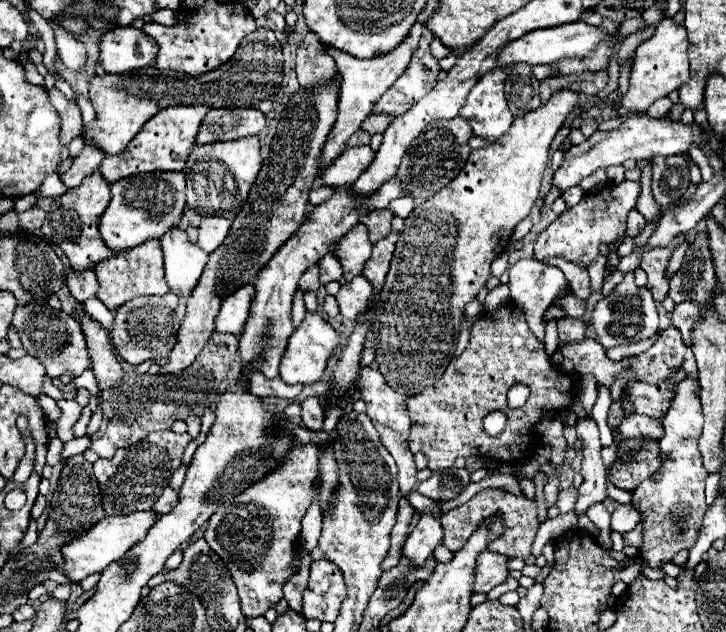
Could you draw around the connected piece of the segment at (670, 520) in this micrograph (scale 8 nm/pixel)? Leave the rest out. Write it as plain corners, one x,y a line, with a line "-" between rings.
686,375
678,387
676,397
670,403
662,419
664,437
658,441
660,445
660,469
646,481
642,481
632,491
632,505
642,513
642,547
638,549
638,557
648,567
662,567
672,561
672,557
686,549
690,551
698,539
702,517
708,509
704,499
704,481
706,469
702,463
702,455
698,451
698,439
704,423
702,403
700,403
700,381
698,377

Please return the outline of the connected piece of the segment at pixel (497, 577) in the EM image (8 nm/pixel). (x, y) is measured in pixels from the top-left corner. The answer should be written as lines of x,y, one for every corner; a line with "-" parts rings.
484,551
476,561
476,593
488,593
508,577
508,557
492,551

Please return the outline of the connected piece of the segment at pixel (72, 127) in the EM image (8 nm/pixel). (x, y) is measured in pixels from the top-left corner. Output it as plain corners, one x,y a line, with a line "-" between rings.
56,87
48,89
48,97
50,97
50,103
52,103
54,109
60,113
60,119
62,119
60,143
62,143
62,145
70,145
70,141
82,133
80,109
78,109
76,103
70,103

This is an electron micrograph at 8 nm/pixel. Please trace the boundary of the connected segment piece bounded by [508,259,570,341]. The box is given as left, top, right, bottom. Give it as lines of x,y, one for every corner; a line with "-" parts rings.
522,259
516,261
510,267
510,293
512,293
512,301
518,309
522,309
522,313
526,315
526,321
530,325
530,329
536,333
536,337
540,341
544,341
545,328
543,326
543,316
546,307
560,295
568,293
568,279
564,277
564,273
558,267
540,263
536,259

